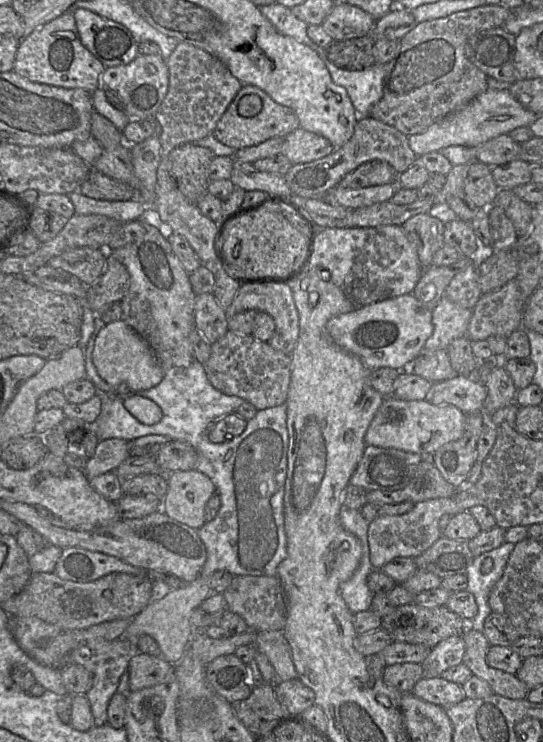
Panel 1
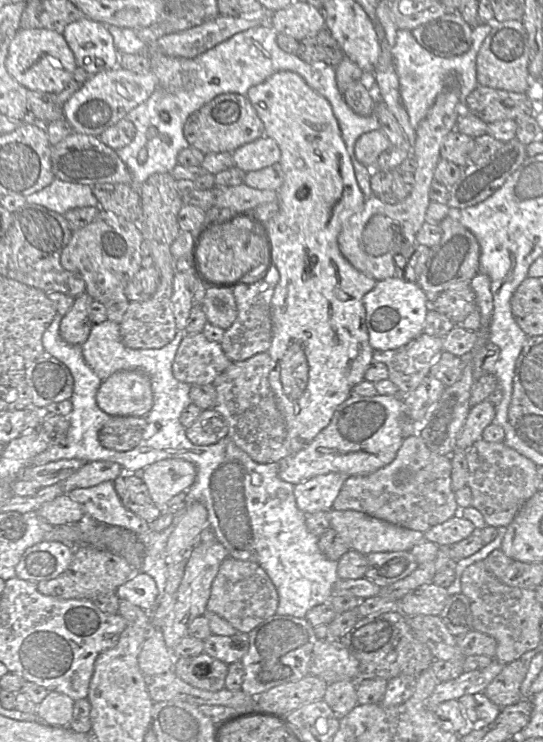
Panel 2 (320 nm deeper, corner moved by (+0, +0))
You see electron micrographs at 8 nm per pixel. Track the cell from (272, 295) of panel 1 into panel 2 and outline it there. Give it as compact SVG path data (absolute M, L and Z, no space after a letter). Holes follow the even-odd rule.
M267 265L257 282L239 284L232 290L236 305L237 317L233 324L224 330L220 342L222 350L231 362L244 361L258 353L267 352L272 340L271 300L275 287L280 279L276 267Z

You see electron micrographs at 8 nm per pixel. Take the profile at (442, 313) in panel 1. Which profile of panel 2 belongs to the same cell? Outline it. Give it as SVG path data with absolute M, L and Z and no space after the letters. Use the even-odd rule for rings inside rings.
M421 333L409 343L391 350L374 350L373 361L381 362L388 368L388 379L399 389L401 396L405 396L416 389L429 375L434 360L443 352L442 337Z

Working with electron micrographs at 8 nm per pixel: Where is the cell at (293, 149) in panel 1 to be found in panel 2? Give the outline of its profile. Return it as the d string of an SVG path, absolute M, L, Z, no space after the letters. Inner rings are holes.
M261 137L234 150L232 157L234 167L248 173L277 164L281 152L272 138Z

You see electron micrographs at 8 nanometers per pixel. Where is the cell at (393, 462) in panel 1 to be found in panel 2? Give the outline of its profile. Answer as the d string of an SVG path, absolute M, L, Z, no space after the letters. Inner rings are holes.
M331 472L294 485L294 497L299 510L304 513L330 511L348 476Z

